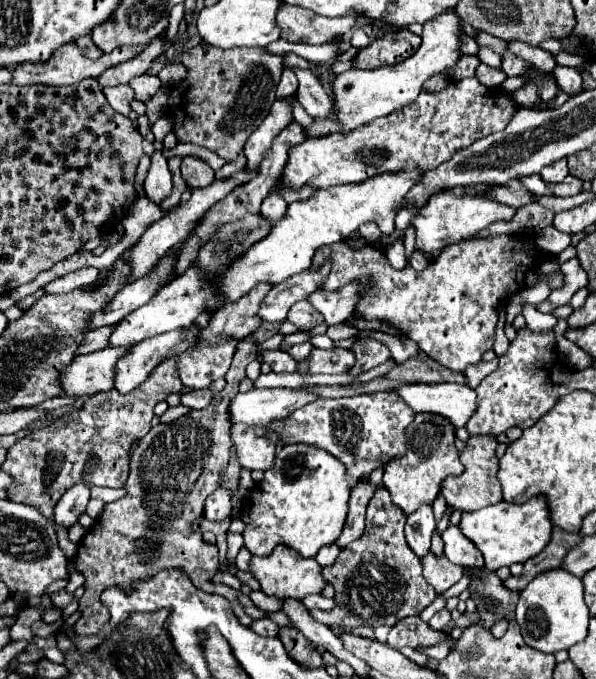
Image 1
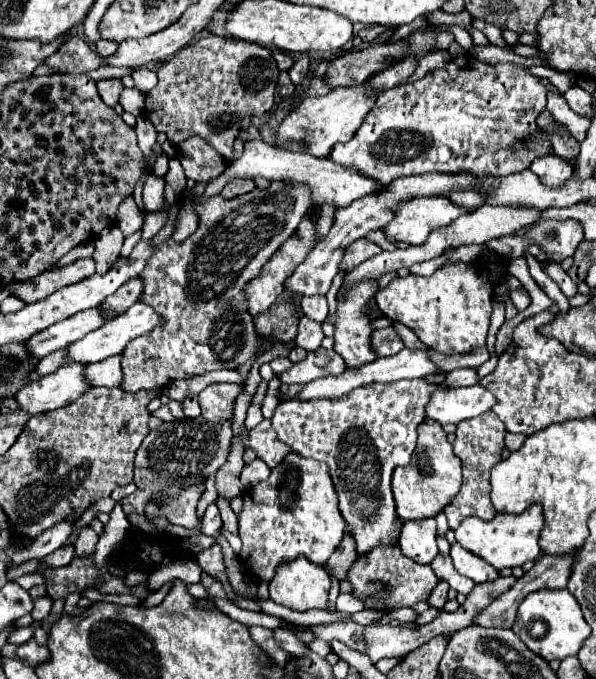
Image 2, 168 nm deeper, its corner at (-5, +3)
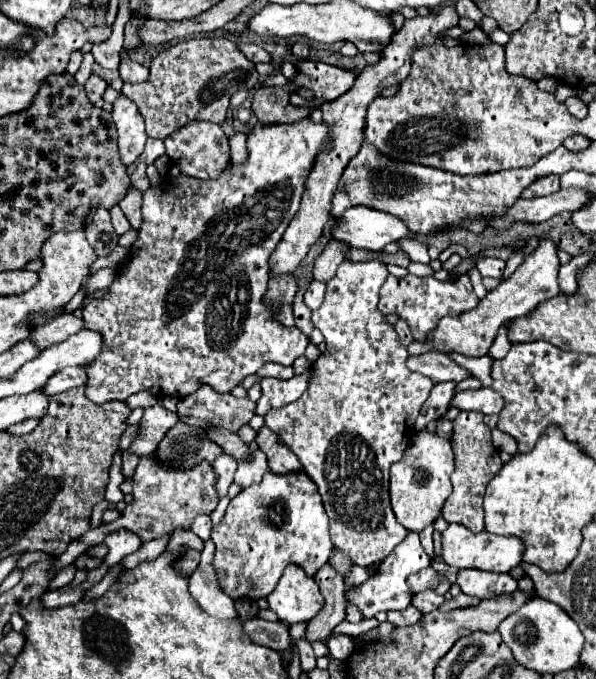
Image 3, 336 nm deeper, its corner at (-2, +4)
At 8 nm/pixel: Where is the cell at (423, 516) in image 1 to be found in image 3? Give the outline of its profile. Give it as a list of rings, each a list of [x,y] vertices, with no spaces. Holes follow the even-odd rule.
[[[409,532],[405,536],[405,540],[379,564],[379,574],[369,578],[361,586],[347,590],[345,598],[347,598],[349,604],[355,604],[363,612],[365,618],[373,618],[379,612],[403,610],[403,608],[407,608],[411,604],[411,592],[409,592],[409,588],[405,584],[407,576],[417,572],[417,570],[421,570],[421,568],[427,568],[427,566],[431,566],[431,556],[427,556],[427,552],[423,550],[419,534],[417,532]]]

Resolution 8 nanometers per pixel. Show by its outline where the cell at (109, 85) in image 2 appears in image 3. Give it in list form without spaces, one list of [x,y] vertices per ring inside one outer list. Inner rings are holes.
[[[89,76],[89,80],[85,82],[85,90],[87,90],[87,96],[91,102],[99,102],[103,98],[103,92],[107,90],[107,82],[101,78],[101,76]]]

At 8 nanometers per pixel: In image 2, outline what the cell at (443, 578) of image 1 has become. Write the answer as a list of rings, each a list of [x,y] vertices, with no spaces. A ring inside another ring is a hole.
[[[438,583],[438,585],[432,589],[430,597],[428,597],[428,605],[430,605],[430,607],[444,609],[444,603],[448,601],[448,597],[446,597],[448,589],[450,589],[450,587],[448,587],[448,583]]]

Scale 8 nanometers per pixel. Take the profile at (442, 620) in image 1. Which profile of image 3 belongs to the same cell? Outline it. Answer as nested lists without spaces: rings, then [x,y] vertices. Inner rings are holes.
[[[407,606],[405,610],[391,610],[389,614],[389,622],[395,626],[413,626],[415,622],[421,620],[421,612],[415,606]]]

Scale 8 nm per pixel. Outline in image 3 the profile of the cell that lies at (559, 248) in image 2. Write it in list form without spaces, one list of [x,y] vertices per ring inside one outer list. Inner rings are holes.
[[[537,238],[539,246],[525,256],[523,264],[513,272],[511,278],[503,280],[499,284],[499,288],[491,290],[475,310],[465,312],[457,318],[453,316],[445,316],[441,318],[439,326],[435,328],[433,334],[429,334],[429,338],[425,342],[411,342],[409,344],[409,354],[423,354],[429,350],[437,350],[437,352],[461,352],[463,356],[469,358],[477,358],[477,356],[485,356],[497,336],[499,326],[505,320],[511,318],[519,318],[525,316],[529,310],[533,310],[539,302],[549,300],[553,296],[557,296],[559,284],[557,284],[557,272],[559,272],[559,256],[557,256],[557,244],[553,244],[549,238]]]

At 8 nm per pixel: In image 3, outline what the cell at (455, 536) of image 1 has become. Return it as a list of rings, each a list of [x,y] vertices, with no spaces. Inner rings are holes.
[[[459,570],[457,584],[465,594],[477,596],[481,600],[493,598],[497,594],[511,594],[517,590],[517,580],[511,574],[489,574],[481,570]]]

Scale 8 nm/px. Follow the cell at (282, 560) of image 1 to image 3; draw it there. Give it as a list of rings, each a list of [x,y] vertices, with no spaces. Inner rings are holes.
[[[293,564],[285,568],[279,584],[267,600],[279,620],[287,620],[289,624],[311,620],[323,606],[323,596],[315,578],[307,576],[305,570]]]

